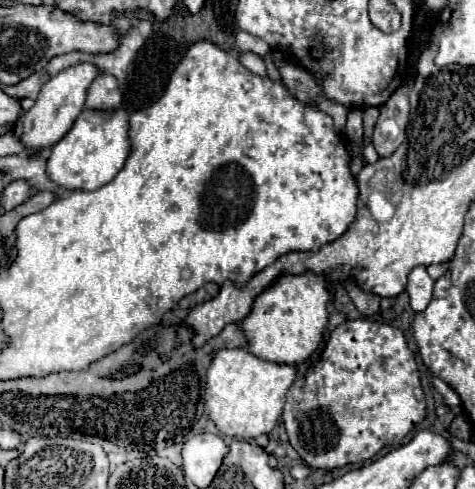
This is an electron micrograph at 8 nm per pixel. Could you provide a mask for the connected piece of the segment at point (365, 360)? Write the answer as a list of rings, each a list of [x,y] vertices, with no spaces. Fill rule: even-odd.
[[[347,320],[331,332],[321,358],[289,388],[283,408],[283,424],[291,446],[309,468],[321,470],[335,470],[373,458],[387,444],[399,444],[423,418],[425,394],[405,334],[385,322],[369,320]]]

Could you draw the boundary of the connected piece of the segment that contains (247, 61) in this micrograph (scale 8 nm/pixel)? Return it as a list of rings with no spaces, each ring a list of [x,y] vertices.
[[[239,52],[239,62],[241,62],[247,70],[255,72],[257,76],[265,76],[265,74],[267,74],[267,72],[265,72],[265,64],[263,64],[263,58],[261,58],[261,56],[255,56],[253,52]]]

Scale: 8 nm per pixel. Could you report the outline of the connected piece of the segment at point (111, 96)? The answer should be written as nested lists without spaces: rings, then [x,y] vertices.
[[[99,76],[87,90],[85,108],[91,110],[113,110],[121,106],[121,90],[115,76]]]

